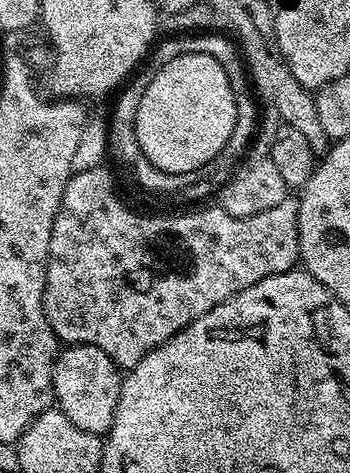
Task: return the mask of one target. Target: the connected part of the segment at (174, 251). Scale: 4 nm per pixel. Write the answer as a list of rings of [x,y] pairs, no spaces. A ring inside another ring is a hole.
[[[97,167],[73,172],[72,178],[66,183],[66,191],[62,195],[62,203],[58,207],[58,215],[54,219],[54,227],[50,235],[48,270],[46,271],[46,287],[44,288],[44,310],[46,311],[46,319],[54,331],[54,335],[61,342],[67,343],[68,345],[93,345],[94,347],[98,347],[102,351],[106,351],[106,355],[110,355],[110,359],[114,359],[114,363],[120,366],[121,370],[127,371],[133,369],[143,357],[151,355],[162,343],[175,339],[179,333],[184,331],[187,325],[192,325],[198,319],[202,319],[202,315],[206,315],[206,311],[214,311],[214,307],[218,307],[223,301],[233,297],[235,293],[240,293],[246,287],[250,287],[254,283],[258,283],[270,275],[278,275],[279,273],[285,273],[286,271],[297,268],[298,262],[300,261],[300,203],[295,196],[289,195],[285,197],[282,203],[278,203],[278,207],[270,207],[270,211],[262,211],[262,215],[250,215],[249,217],[226,215],[226,211],[222,211],[218,207],[212,207],[212,209],[196,209],[193,213],[168,213],[165,217],[151,217],[148,213],[135,213],[135,211],[116,194],[116,181],[112,178],[111,171],[104,168],[105,167]]]

